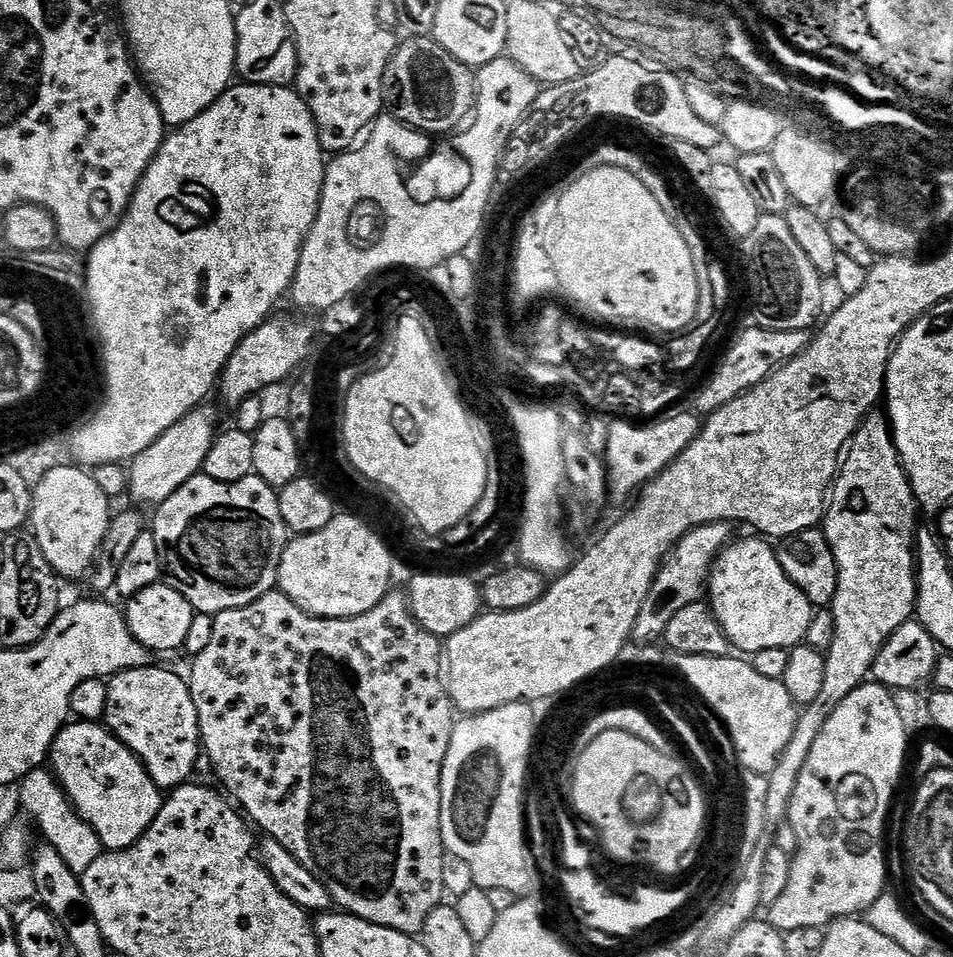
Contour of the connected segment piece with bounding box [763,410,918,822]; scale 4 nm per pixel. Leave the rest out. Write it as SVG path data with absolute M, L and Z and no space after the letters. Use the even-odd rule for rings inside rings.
M873 410L848 441L826 504L822 531L826 542L830 544L830 550L834 552L838 568L838 588L830 605L834 618L834 642L830 642L824 657L826 675L822 681L822 691L818 698L814 698L814 702L799 709L794 736L790 738L790 742L786 742L786 750L782 750L774 770L767 775L763 815L768 820L770 818L773 822L780 822L787 817L790 798L794 798L794 786L798 786L798 774L802 774L802 766L806 766L806 758L810 758L810 750L814 750L814 742L818 742L822 726L826 726L830 714L834 714L834 710L842 706L844 699L869 679L874 658L878 658L890 634L894 634L898 626L913 619L918 595L918 557L914 551L914 537L918 532L916 516L918 517L918 505L908 476L900 464L898 450L892 441L892 426L883 411Z

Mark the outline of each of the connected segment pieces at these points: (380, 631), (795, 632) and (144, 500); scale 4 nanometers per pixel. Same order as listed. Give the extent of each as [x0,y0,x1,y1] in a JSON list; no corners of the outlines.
[[186,590,458,934],[706,539,814,654],[128,402,218,506]]

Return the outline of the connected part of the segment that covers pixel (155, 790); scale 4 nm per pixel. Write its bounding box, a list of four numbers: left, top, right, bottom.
[50,722,165,852]

